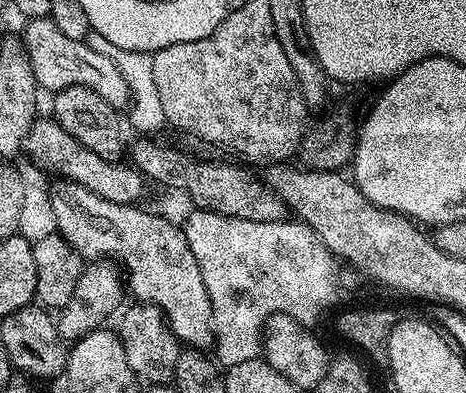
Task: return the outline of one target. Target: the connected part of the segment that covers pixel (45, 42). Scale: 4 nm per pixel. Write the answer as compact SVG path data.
M49 16L31 17L24 24L25 53L29 56L33 74L42 90L56 91L67 87L87 87L95 91L99 99L107 99L107 103L111 103L113 109L128 110L131 98L127 79L123 79L119 67L115 67L115 63L111 63L107 55L99 55L99 51L91 51L91 47L84 41L67 39L67 35L63 35L63 31L55 27L55 23Z

